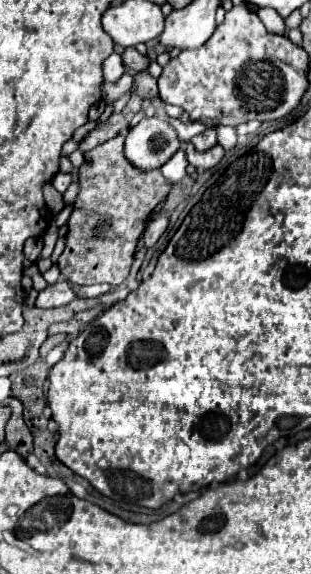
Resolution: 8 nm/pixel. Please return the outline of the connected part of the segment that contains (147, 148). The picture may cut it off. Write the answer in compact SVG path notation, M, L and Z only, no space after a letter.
M143 117L129 129L125 139L125 157L139 169L159 169L175 151L181 141L171 123L157 117Z

